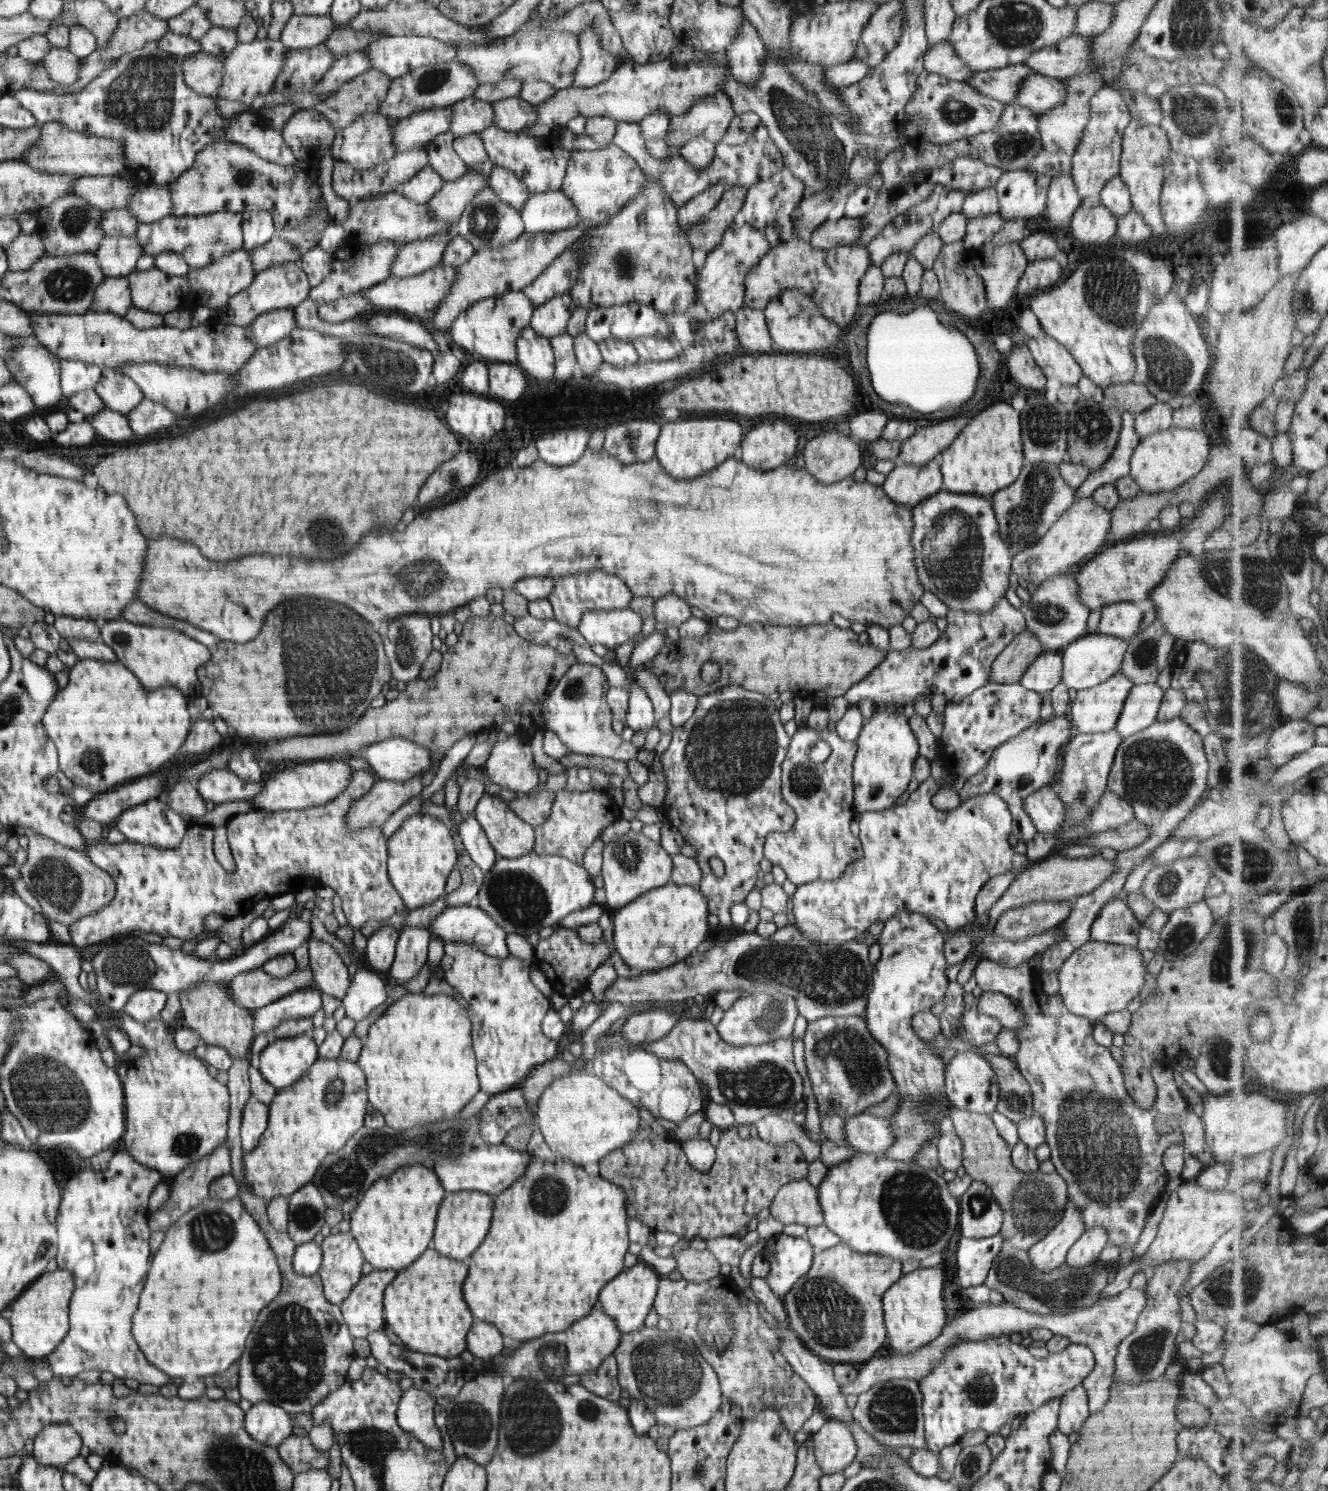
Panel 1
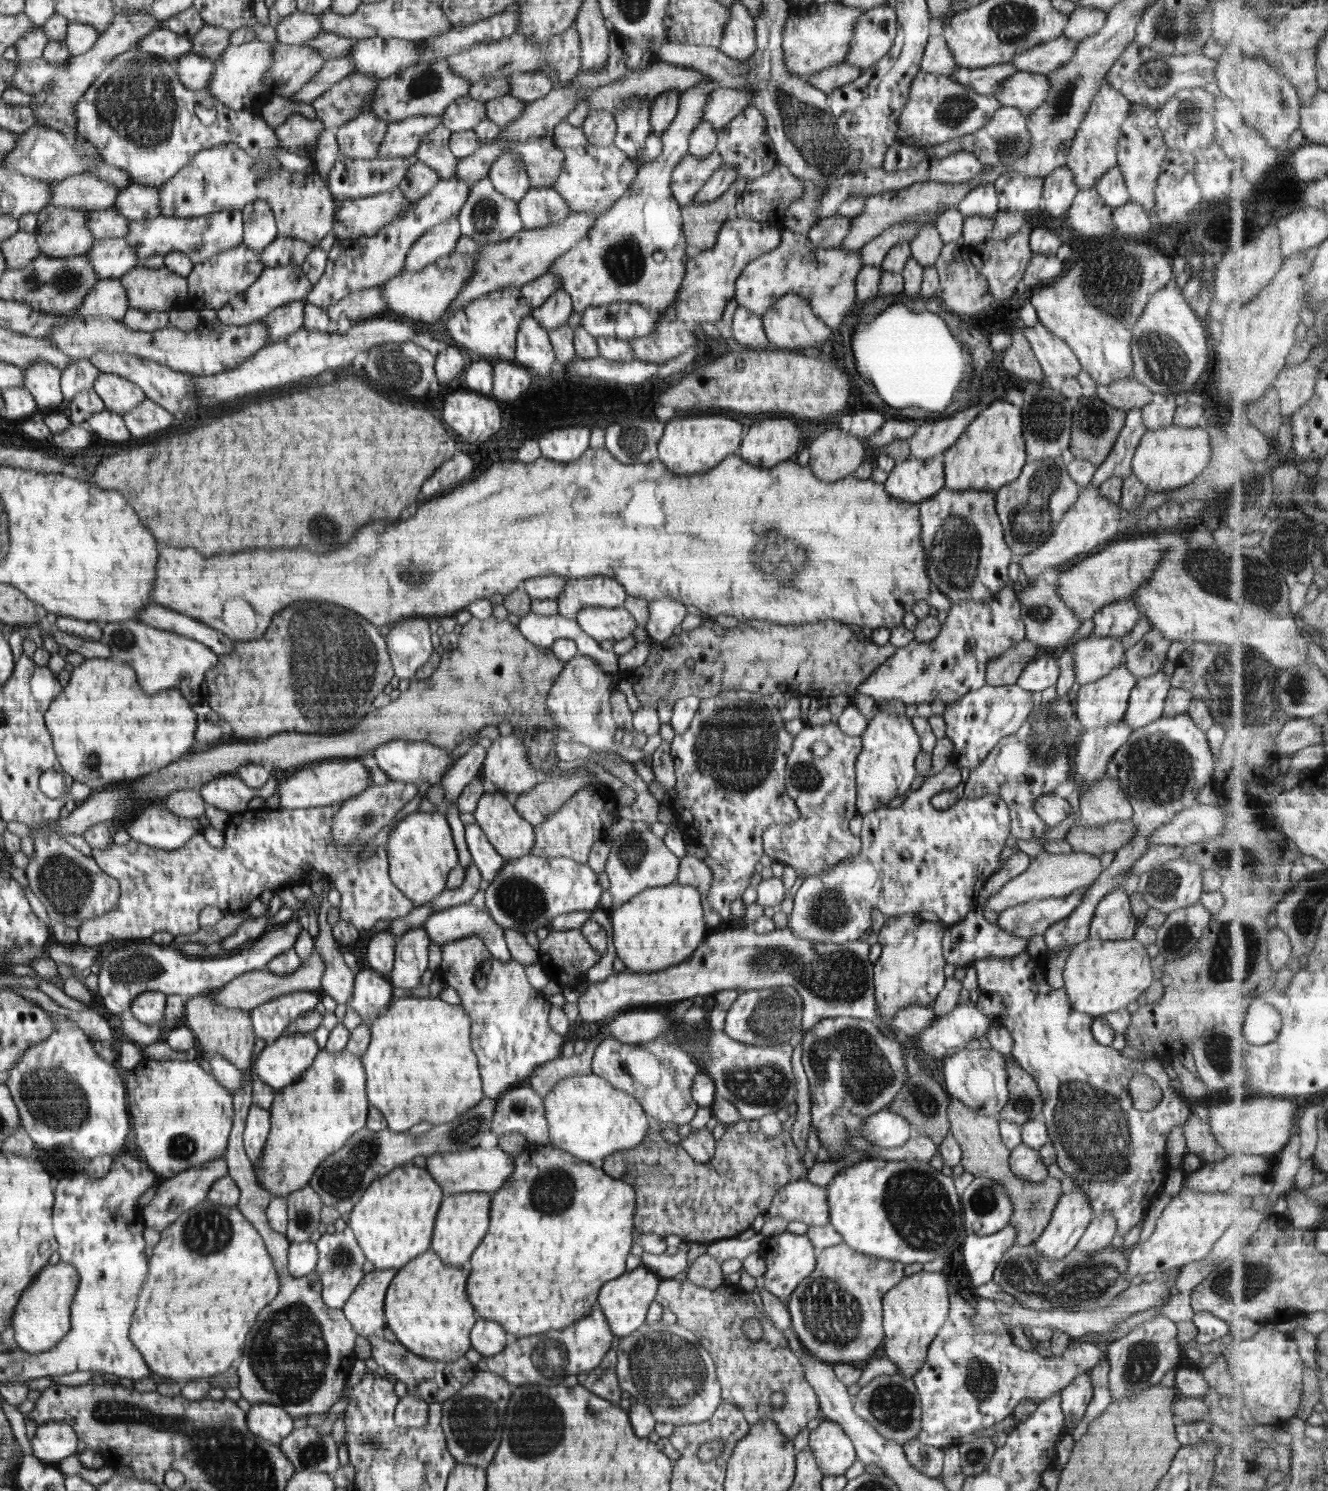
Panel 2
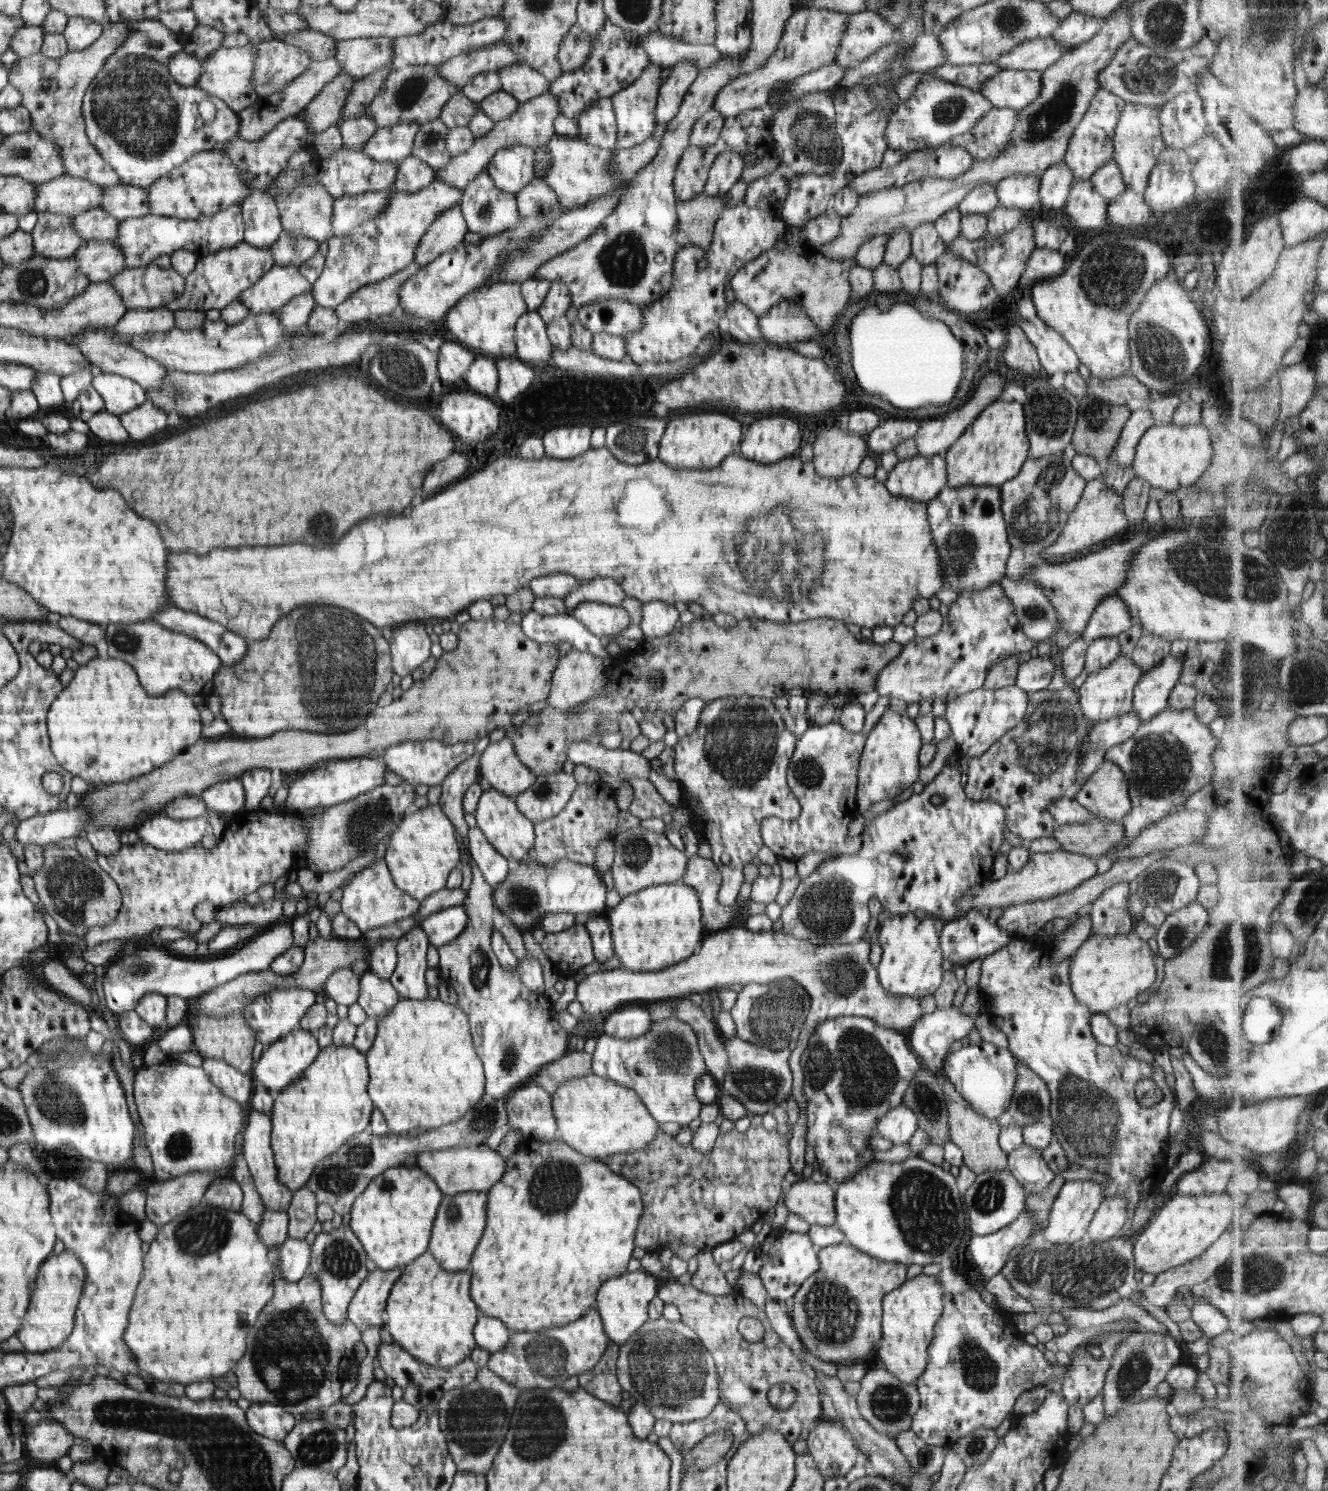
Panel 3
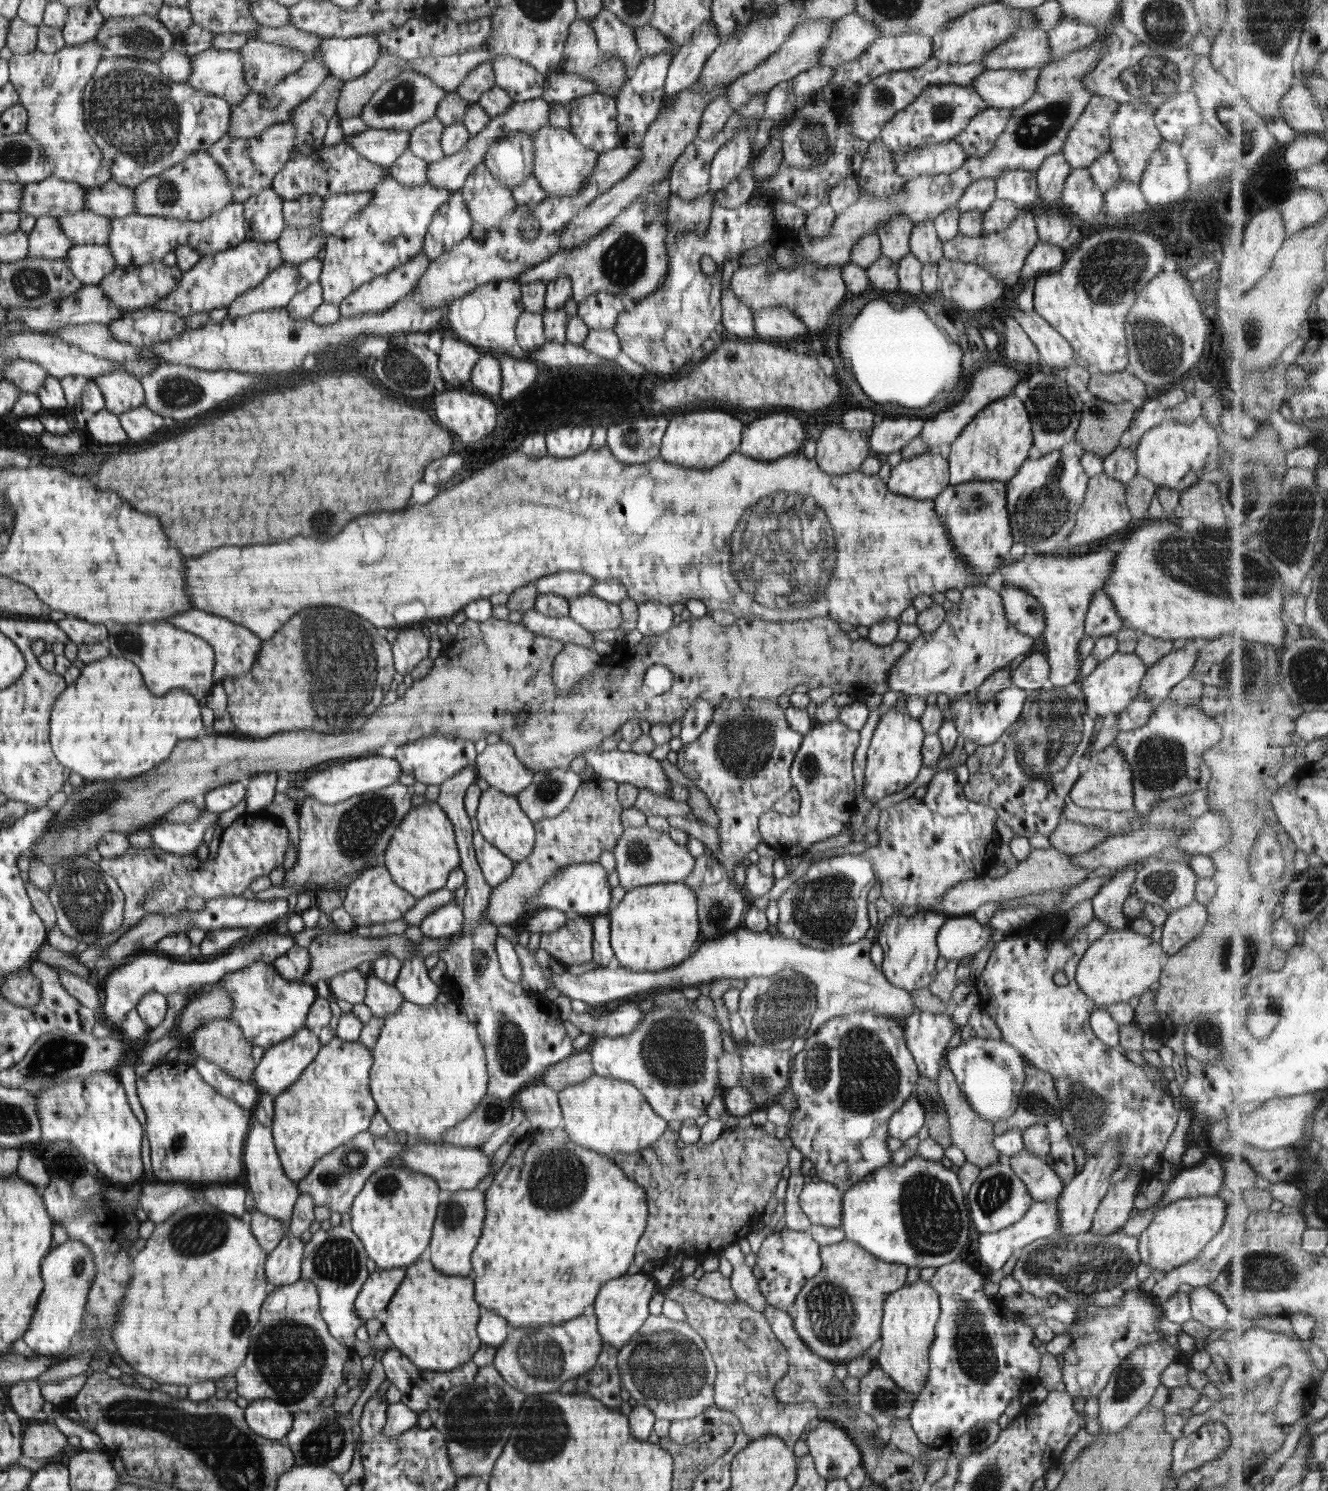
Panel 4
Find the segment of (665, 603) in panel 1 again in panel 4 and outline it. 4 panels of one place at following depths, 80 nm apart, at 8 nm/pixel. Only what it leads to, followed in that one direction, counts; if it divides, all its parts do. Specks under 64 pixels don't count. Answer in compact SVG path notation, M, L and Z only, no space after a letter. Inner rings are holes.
M648 601L637 604L637 628L643 636L655 636L668 632L673 627L674 613L670 606L659 601Z

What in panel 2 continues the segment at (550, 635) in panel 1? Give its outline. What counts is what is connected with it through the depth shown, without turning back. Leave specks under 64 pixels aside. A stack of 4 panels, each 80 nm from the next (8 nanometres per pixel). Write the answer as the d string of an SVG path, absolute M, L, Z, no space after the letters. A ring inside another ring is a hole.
M530 612L520 618L517 627L524 638L539 647L551 647L560 638L572 640L577 644L579 655L594 658L608 673L619 672L619 656L611 649L601 649L599 641L588 636L576 619L564 618L559 613L546 616Z

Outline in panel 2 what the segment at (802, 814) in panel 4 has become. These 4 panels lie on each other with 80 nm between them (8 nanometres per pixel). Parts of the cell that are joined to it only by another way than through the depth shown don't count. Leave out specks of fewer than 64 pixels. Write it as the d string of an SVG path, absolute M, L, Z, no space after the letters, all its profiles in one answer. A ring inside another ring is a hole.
M836 722L826 725L806 726L794 738L787 763L785 764L785 787L787 795L795 802L799 810L798 820L793 823L775 824L767 828L763 834L763 852L772 861L787 864L796 871L797 877L806 875L806 879L814 875L822 875L824 871L836 867L847 859L855 857L861 849L861 837L852 834L848 822L858 814L856 799L855 762L862 748L860 736L848 736ZM816 742L826 742L830 751L822 757L814 757L812 746Z

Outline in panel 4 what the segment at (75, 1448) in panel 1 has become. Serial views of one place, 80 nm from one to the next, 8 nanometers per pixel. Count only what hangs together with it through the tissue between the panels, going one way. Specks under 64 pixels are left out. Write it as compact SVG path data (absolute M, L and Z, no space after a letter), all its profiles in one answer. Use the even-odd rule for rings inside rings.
M30 1422L23 1436L23 1454L28 1458L57 1458L59 1457L58 1452L64 1450L66 1444L68 1444L68 1436L64 1436L53 1422Z

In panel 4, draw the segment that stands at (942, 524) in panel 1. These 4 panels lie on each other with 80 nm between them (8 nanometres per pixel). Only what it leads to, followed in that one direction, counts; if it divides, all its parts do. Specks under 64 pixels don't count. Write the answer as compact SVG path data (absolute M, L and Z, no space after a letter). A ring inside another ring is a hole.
M973 481L948 485L933 499L935 513L947 528L956 553L962 557L973 574L993 574L1008 561L1013 545L1010 519L1006 508L1006 483Z

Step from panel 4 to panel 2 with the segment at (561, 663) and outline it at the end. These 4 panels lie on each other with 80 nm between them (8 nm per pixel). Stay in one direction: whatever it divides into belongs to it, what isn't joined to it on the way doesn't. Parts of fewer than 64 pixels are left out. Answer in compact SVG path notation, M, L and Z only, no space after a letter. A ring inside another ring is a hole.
M577 654L565 662L562 672L554 678L545 705L555 724L565 733L566 739L583 744L592 750L617 752L621 758L635 763L644 758L642 749L635 749L632 746L624 748L620 741L616 742L614 739L618 726L613 719L609 701L613 687L611 673L604 671L594 658Z

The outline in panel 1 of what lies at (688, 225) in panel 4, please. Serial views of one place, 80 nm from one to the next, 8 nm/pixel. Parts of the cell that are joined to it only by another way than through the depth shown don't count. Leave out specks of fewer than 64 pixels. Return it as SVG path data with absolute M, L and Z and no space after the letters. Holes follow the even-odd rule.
M744 185L727 187L718 204L687 232L697 274L700 274L707 254L720 244L726 229L733 223L734 215L741 210L747 188Z

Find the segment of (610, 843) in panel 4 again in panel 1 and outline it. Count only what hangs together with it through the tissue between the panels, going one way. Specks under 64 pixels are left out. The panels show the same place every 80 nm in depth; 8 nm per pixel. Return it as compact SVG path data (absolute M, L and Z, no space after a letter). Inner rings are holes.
M562 789L554 797L554 804L546 822L534 827L535 843L532 852L539 855L558 855L578 865L583 863L586 850L596 842L601 832L623 816L623 808L610 799L608 790L567 791Z

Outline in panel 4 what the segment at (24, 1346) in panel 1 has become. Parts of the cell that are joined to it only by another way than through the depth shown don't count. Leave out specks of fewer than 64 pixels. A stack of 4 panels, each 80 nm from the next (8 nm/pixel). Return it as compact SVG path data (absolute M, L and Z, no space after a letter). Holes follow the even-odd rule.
M68 1239L62 1245L55 1246L41 1264L45 1288L42 1289L36 1312L24 1334L24 1342L36 1355L64 1354L80 1331L88 1294L92 1290L94 1277L97 1276L94 1259L91 1250L83 1242Z

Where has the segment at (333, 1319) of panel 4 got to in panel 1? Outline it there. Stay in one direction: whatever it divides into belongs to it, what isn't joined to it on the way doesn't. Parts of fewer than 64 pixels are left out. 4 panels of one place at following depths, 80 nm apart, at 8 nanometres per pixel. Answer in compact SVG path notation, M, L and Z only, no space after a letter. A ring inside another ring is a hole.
M350 1231L330 1234L322 1241L324 1264L317 1277L324 1283L325 1297L335 1305L346 1300L363 1277L364 1260L358 1245L356 1236Z

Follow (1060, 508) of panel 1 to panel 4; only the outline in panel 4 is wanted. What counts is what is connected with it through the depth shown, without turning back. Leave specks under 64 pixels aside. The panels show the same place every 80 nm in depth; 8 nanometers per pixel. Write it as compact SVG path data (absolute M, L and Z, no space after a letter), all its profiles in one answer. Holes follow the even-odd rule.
M1053 451L1038 460L1028 458L1022 462L1018 473L1006 482L1006 508L1013 543L1022 542L1030 558L1056 554L1059 546L1064 548L1088 490L1089 480L1082 468L1081 459L1076 455L1067 457L1060 451Z

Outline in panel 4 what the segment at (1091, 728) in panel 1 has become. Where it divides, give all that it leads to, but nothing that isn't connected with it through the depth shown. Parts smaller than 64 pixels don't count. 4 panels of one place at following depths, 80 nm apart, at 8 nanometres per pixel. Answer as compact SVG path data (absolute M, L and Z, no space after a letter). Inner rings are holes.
M1116 651L1110 658L1097 664L1097 668L1088 677L1080 682L1084 697L1087 698L1087 707L1094 716L1102 716L1109 720L1122 712L1130 702L1140 693L1139 686L1142 677L1146 674L1147 666L1135 653Z

